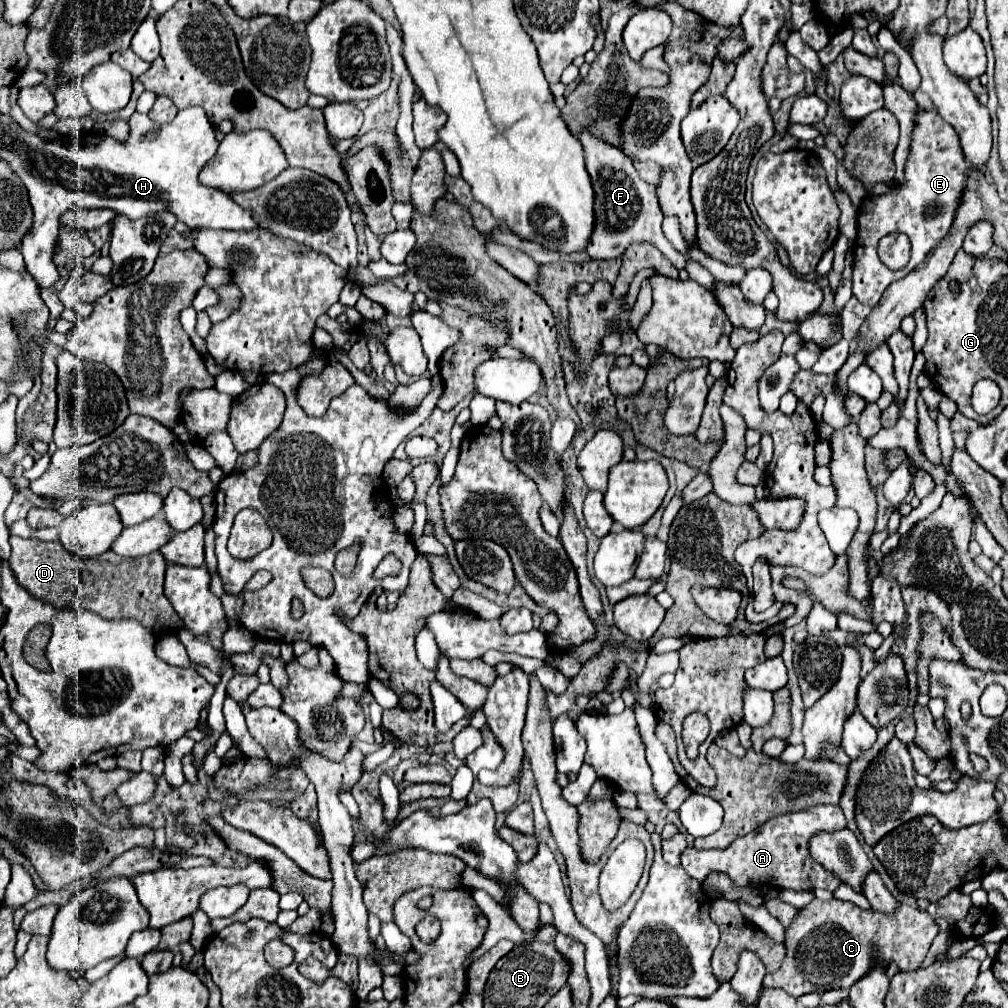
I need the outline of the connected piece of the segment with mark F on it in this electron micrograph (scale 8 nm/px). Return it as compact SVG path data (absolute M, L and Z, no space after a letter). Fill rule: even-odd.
M588 129L580 131L578 139L584 145L586 169L592 177L596 193L596 203L594 203L596 227L588 243L588 255L592 259L614 259L622 255L632 243L652 243L662 251L662 255L670 259L670 263L676 269L682 269L686 255L678 253L662 233L664 215L660 211L654 185L640 179L638 171L632 165L632 159L626 157L618 147L604 143L604 139L592 135Z

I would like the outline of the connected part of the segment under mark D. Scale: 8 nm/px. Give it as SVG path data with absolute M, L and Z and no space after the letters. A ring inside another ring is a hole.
M10 537L10 545L12 555L8 561L20 587L56 609L72 611L82 607L104 619L136 619L157 637L184 627L162 593L166 561L158 551L144 557L120 557L106 551L96 559L78 559L66 553L60 543Z

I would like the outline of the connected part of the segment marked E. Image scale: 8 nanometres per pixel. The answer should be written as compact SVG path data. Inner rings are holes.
M920 109L916 117L916 127L912 133L910 157L906 163L906 183L888 191L886 195L868 195L858 211L858 237L854 241L854 275L852 275L852 291L860 303L874 307L880 301L882 293L892 281L900 280L910 271L914 271L930 249L948 233L954 211L958 207L958 199L964 187L968 167L964 163L964 153L960 151L960 139L956 139L956 131L936 115L936 111ZM894 231L908 233L912 243L912 255L904 269L890 271L882 265L876 247L878 241Z

